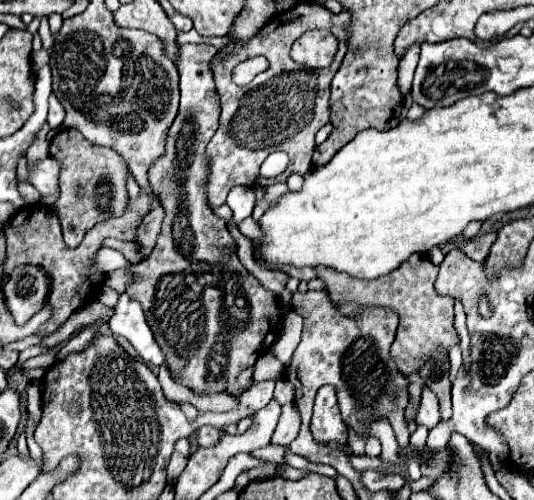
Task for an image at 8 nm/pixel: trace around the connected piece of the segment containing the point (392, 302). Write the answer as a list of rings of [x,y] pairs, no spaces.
[[[412,254],[410,260],[398,266],[398,270],[392,270],[390,274],[386,274],[386,278],[376,280],[350,278],[348,274],[338,274],[336,270],[324,266],[316,266],[314,270],[324,282],[326,292],[336,304],[338,312],[346,316],[358,316],[364,306],[380,306],[390,308],[398,314],[400,322],[390,354],[394,354],[394,362],[406,376],[418,374],[426,362],[436,360],[440,354],[448,356],[450,348],[460,342],[460,336],[454,328],[454,298],[438,296],[434,292],[438,266],[432,264],[426,254]]]

